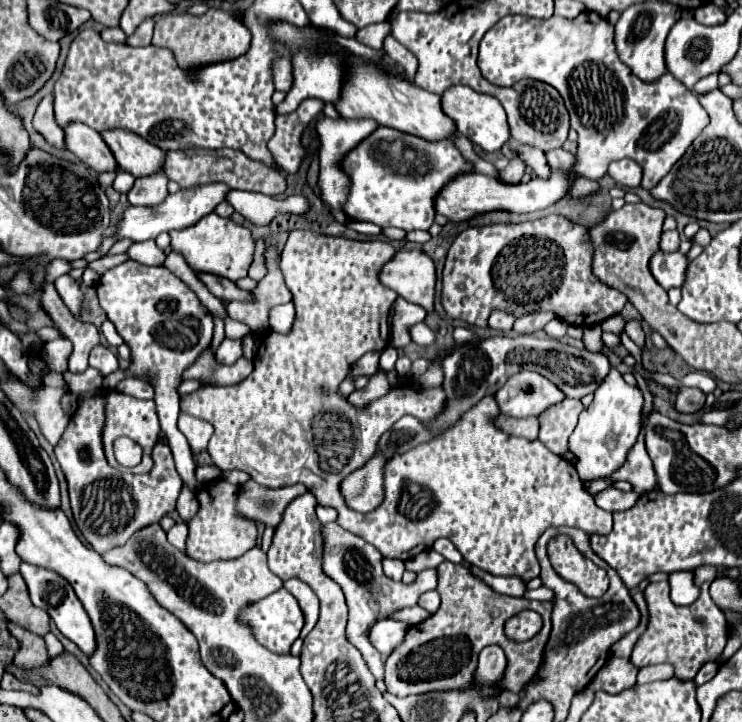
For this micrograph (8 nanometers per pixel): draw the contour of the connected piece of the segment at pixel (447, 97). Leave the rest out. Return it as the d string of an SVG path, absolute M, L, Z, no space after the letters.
M452 86L442 94L442 108L456 122L458 132L464 134L470 142L482 146L486 152L498 152L510 140L504 108L490 94L480 94L468 86Z

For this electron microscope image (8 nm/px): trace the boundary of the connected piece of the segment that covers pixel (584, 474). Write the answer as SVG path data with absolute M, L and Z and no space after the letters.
M610 368L608 378L604 378L604 382L594 392L592 404L582 410L578 424L568 440L568 450L576 456L576 470L582 482L608 478L624 466L626 456L640 434L642 404L642 392L634 386L628 386L622 374L616 368Z

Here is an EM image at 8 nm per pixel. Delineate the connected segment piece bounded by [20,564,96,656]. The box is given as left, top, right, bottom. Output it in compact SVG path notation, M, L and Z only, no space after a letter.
M22 564L20 574L22 574L22 578L24 578L24 582L30 590L32 604L46 610L48 616L54 620L56 628L68 640L72 640L86 656L92 656L96 652L96 634L92 630L92 622L90 622L84 606L80 604L80 600L74 594L72 586L62 576L56 576L52 570L44 570L44 568L38 568L38 566L32 566L32 564Z

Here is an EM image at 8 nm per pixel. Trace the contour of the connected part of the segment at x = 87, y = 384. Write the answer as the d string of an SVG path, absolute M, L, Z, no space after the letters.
M91 367L86 372L82 372L82 374L64 372L64 380L70 386L72 394L76 394L76 392L80 394L80 392L88 392L88 390L98 390L102 386L104 378L100 371Z

